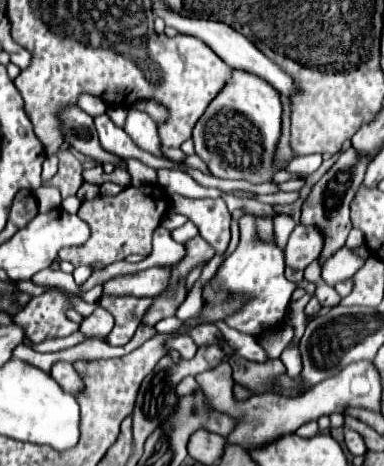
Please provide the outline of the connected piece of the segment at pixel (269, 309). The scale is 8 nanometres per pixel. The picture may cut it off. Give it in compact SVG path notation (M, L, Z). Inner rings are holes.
M246 213L246 215L240 217L238 225L240 225L240 243L238 243L236 251L224 259L224 263L218 269L216 277L206 283L204 299L210 305L218 305L218 303L226 301L228 293L232 293L232 295L250 295L252 299L242 307L242 311L228 317L226 323L230 327L242 331L242 333L248 333L248 335L256 337L256 335L276 327L284 319L286 307L290 303L290 295L298 287L302 287L308 295L314 295L316 283L312 283L308 279L302 279L300 283L294 283L294 281L288 281L284 277L284 255L274 243L264 241L264 239L258 237L256 217Z

